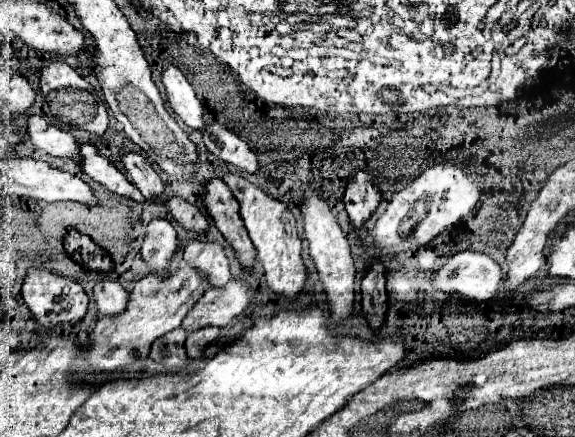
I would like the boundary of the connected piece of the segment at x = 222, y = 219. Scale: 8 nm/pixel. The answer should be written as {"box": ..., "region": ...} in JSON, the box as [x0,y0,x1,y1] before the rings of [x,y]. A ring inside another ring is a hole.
{"box":[202,178,256,268],"region":[[[210,178],[204,184],[202,200],[204,200],[208,214],[214,218],[218,230],[232,244],[240,264],[244,268],[250,268],[256,258],[256,250],[248,238],[248,232],[246,232],[242,216],[240,216],[238,202],[234,200],[234,194],[230,192],[230,188],[226,188],[224,180]]]}

